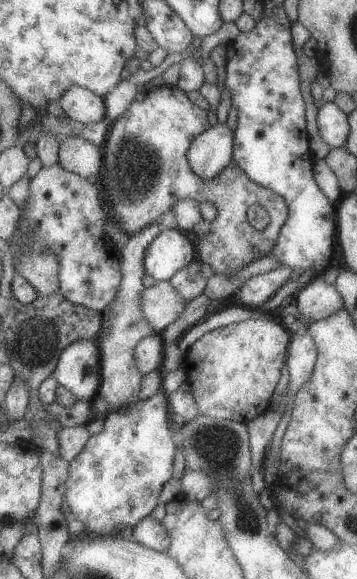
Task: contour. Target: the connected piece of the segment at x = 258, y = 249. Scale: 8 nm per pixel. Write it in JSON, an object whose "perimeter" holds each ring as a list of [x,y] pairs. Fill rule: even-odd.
{"perimeter":[[[160,85],[151,87],[145,92],[143,100],[140,102],[133,99],[129,106],[115,119],[109,133],[106,132],[106,140],[102,144],[102,154],[105,158],[105,174],[103,178],[103,188],[105,189],[105,198],[113,210],[117,228],[131,236],[144,229],[148,220],[157,219],[159,211],[166,207],[169,198],[193,199],[201,202],[209,202],[217,210],[217,218],[211,222],[209,234],[199,240],[196,257],[202,264],[207,264],[214,273],[233,276],[237,274],[243,266],[247,266],[251,260],[261,258],[261,256],[271,255],[271,248],[279,236],[279,228],[283,226],[287,219],[287,205],[282,196],[263,188],[247,178],[247,175],[231,159],[229,166],[225,166],[213,180],[201,180],[195,176],[189,168],[186,159],[187,148],[191,140],[199,136],[201,132],[209,128],[207,123],[207,110],[201,110],[193,104],[186,93],[181,92],[179,88]],[[259,204],[269,216],[269,223],[262,230],[256,230],[247,222],[245,212],[250,205]]]}

